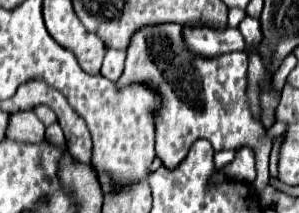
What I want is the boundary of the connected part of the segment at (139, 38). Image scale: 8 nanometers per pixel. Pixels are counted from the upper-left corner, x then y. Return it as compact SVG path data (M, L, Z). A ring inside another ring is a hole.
M157 24L137 30L127 48L123 84L145 82L163 96L163 108L157 116L157 156L167 168L175 168L189 152L197 138L207 138L215 150L249 146L255 152L257 192L269 184L269 154L273 140L265 136L265 128L251 118L245 86L247 86L247 52L231 52L215 58L193 58L185 62L185 46L179 24Z

